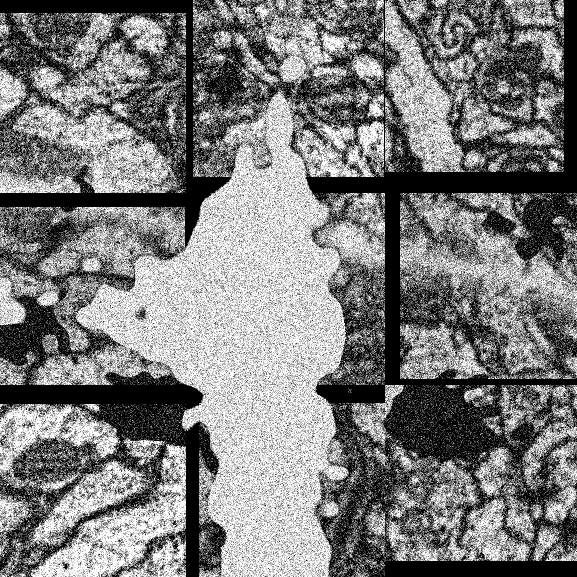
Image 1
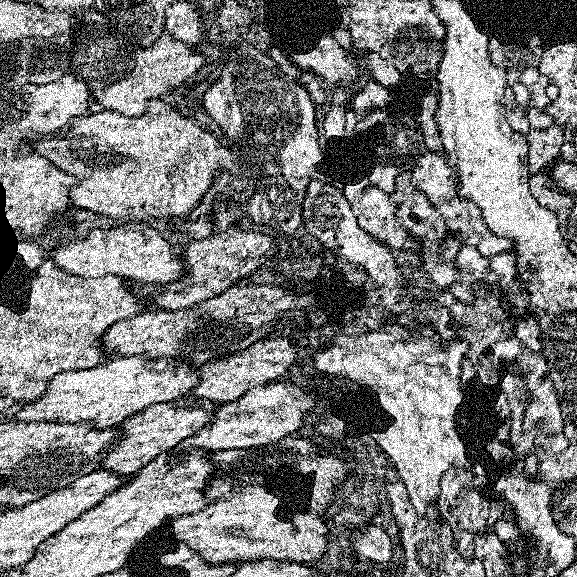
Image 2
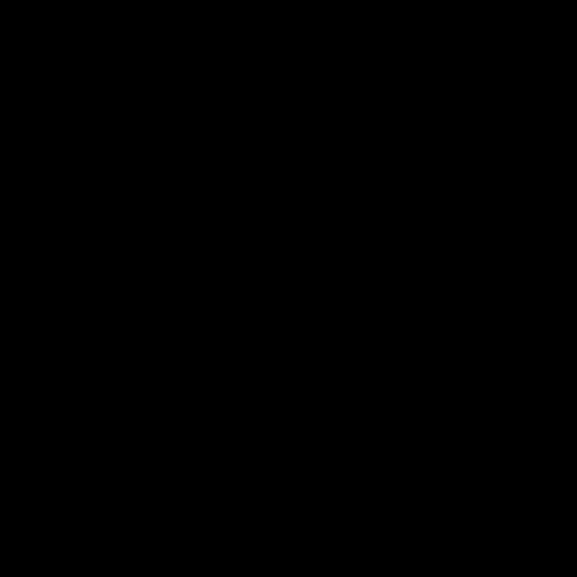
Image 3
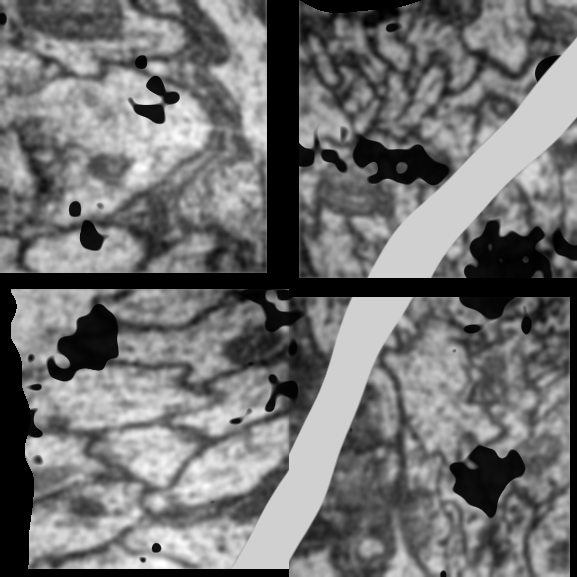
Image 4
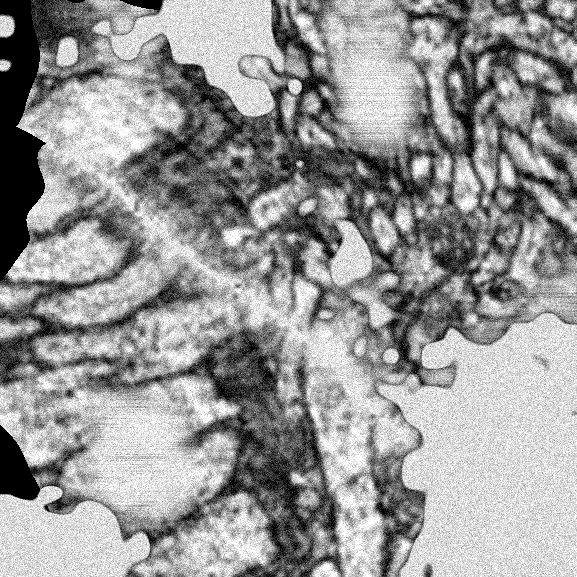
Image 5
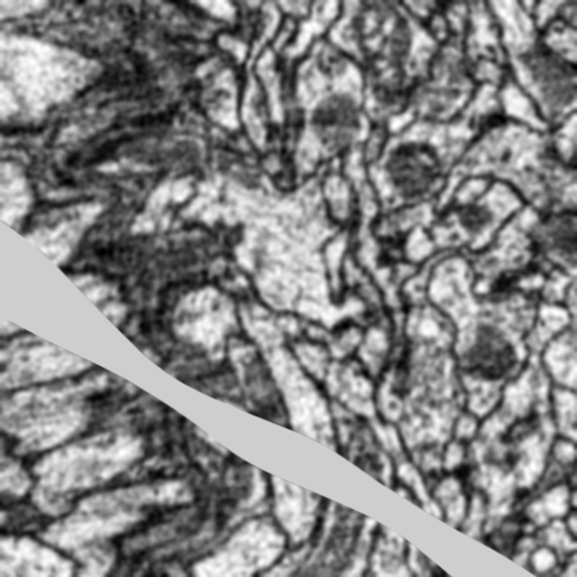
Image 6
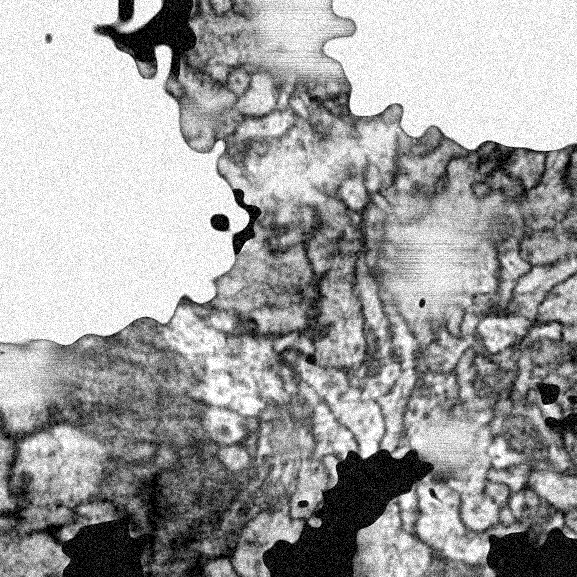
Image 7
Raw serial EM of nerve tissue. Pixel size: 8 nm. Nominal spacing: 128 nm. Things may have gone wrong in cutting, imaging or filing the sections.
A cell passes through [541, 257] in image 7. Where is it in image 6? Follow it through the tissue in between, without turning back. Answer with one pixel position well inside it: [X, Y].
[519, 156]

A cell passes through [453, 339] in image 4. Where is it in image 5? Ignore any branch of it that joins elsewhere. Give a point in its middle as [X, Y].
[355, 313]

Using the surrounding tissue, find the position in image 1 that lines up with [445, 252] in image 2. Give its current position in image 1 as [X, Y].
[405, 219]

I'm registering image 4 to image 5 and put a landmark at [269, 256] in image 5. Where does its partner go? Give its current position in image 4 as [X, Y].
[260, 265]

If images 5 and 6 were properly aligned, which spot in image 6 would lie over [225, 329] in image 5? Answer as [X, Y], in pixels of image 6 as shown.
[169, 279]

